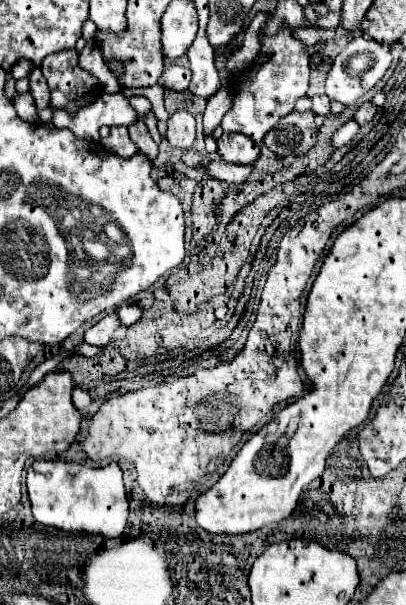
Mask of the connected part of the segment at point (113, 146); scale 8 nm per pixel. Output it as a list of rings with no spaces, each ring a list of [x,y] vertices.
[[[112,127],[110,129],[110,135],[106,139],[100,141],[104,145],[104,149],[112,155],[118,155],[118,157],[132,157],[138,153],[136,145],[128,139],[128,129],[126,127]]]

